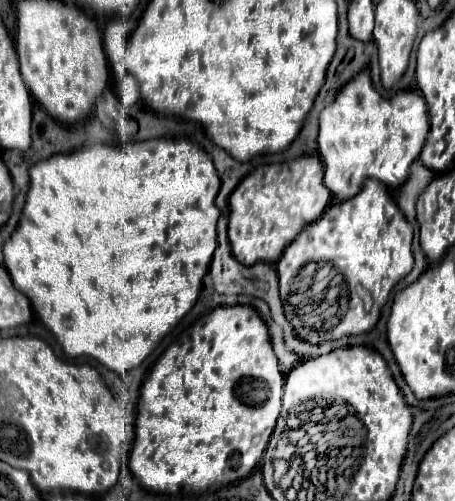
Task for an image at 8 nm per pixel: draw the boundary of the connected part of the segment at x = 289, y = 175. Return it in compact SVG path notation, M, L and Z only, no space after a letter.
M300 156L284 164L260 166L248 174L230 196L228 238L232 254L244 266L276 262L308 222L324 214L332 194L322 182L324 168L318 156Z

